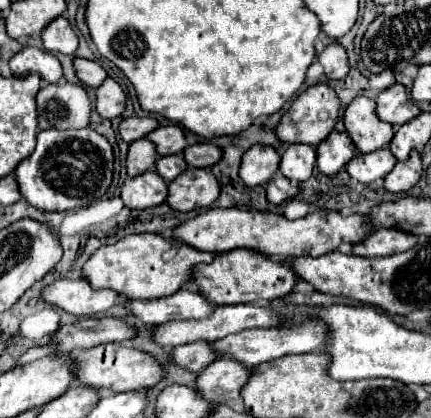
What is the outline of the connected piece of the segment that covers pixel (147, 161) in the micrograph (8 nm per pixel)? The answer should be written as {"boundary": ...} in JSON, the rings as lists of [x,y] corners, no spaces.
{"boundary":[[[139,139],[139,141],[133,141],[129,145],[129,151],[127,151],[127,161],[125,161],[125,167],[127,167],[127,175],[129,177],[137,177],[141,173],[145,173],[147,169],[151,169],[157,161],[157,153],[155,153],[155,145],[147,139]]]}

